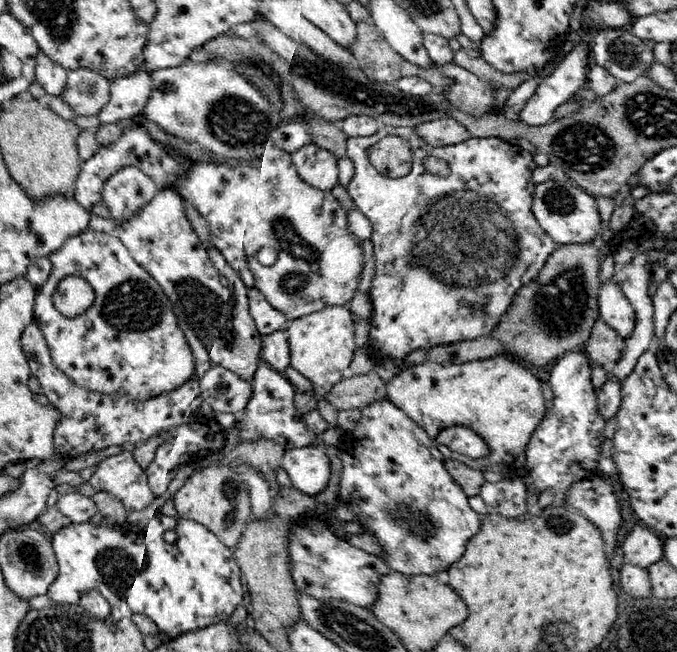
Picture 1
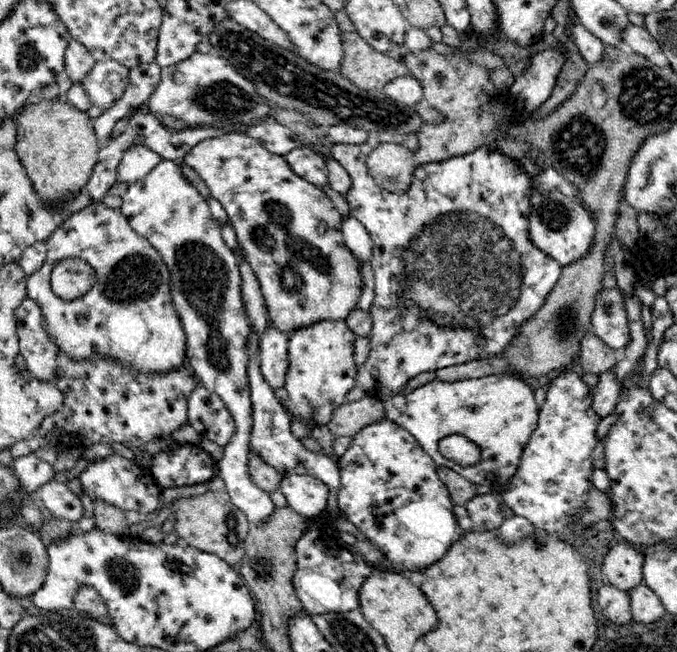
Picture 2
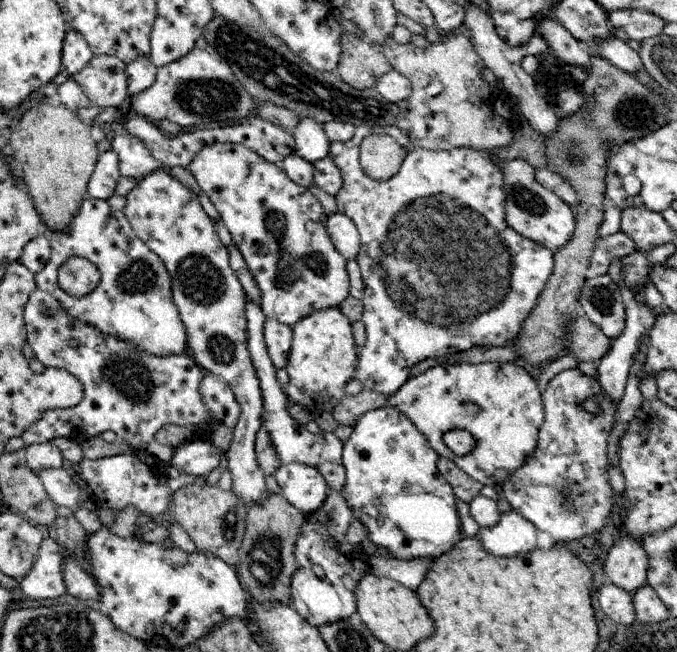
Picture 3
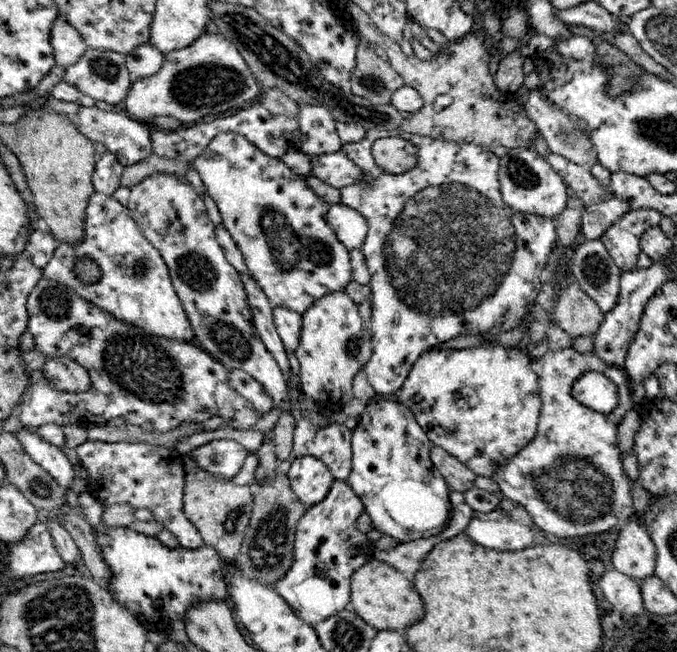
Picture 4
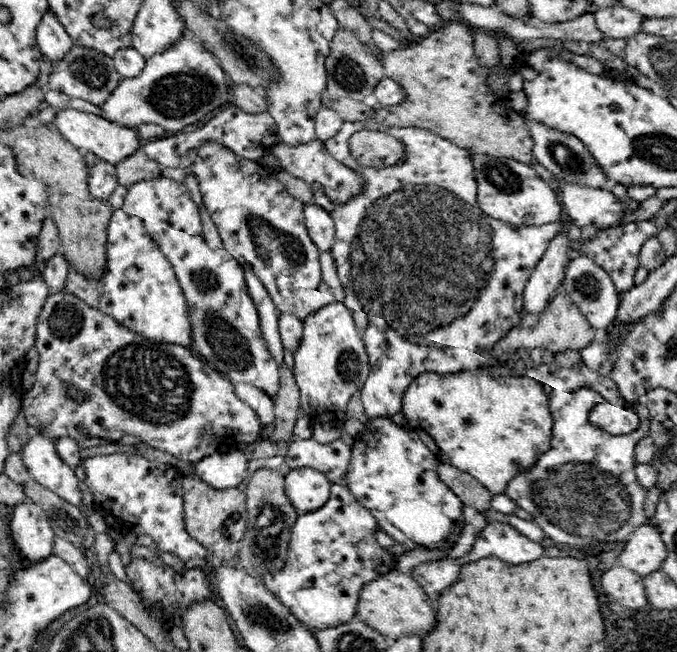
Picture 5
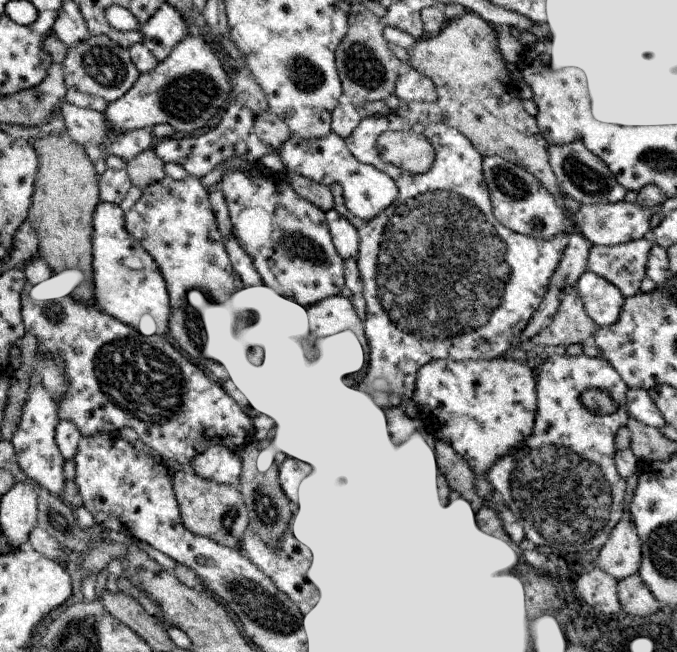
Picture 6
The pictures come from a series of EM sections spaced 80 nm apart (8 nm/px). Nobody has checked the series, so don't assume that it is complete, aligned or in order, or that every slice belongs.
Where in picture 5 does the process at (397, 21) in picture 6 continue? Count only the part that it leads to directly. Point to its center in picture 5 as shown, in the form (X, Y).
(409, 8)

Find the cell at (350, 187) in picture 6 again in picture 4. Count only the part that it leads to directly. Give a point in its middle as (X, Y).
(336, 169)

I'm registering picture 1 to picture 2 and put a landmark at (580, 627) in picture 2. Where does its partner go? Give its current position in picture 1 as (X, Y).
(601, 601)

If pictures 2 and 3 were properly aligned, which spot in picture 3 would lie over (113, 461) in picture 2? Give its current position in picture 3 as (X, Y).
(119, 451)

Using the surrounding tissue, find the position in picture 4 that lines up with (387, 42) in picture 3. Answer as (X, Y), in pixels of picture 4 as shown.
(396, 61)

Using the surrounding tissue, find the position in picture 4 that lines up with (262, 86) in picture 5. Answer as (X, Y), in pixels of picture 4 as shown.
(285, 83)

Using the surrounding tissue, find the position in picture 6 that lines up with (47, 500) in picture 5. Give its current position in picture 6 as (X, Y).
(34, 493)

